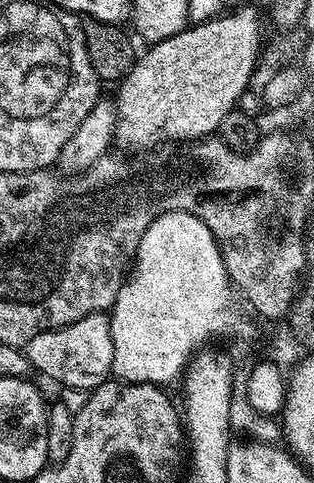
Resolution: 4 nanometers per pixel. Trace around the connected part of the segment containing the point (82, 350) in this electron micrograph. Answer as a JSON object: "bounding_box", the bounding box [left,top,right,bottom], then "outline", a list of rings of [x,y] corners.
{"bounding_box":[25,314,112,389],"outline":[[[105,314],[89,315],[67,327],[54,331],[42,331],[25,348],[30,366],[35,372],[55,379],[63,388],[93,389],[111,378],[112,329]]]}

